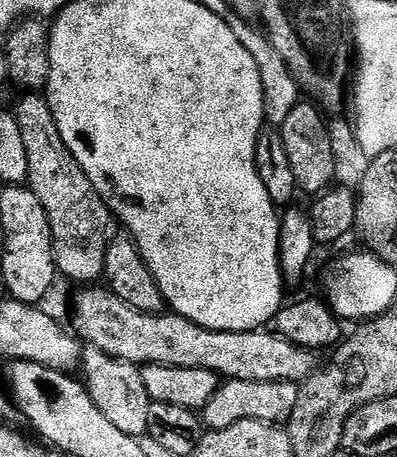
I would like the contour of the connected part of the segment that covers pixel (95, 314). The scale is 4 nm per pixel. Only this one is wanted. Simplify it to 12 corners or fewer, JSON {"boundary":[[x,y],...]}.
{"boundary":[[106,286],[74,300],[73,331],[139,366],[226,380],[307,380],[311,349],[274,330],[208,330],[138,312]]}

